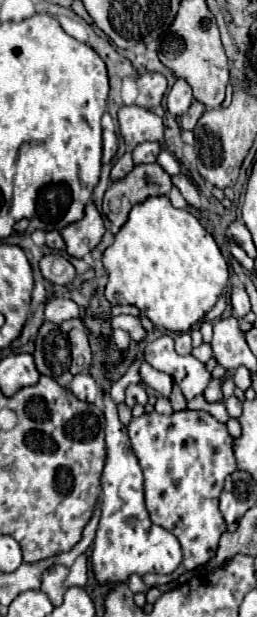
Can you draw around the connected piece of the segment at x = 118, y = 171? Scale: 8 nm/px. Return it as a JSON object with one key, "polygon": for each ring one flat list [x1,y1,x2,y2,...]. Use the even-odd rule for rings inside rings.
{"polygon":[[127,151,127,153,113,165,113,169,111,169,111,181,119,181,119,179,127,177,127,173,131,173,133,167,135,167,135,165,133,165,133,161,131,161,131,153]]}

